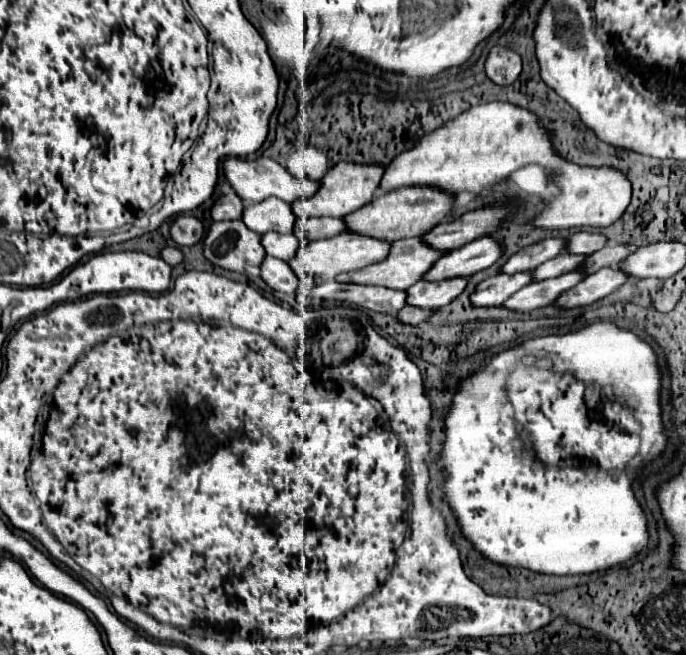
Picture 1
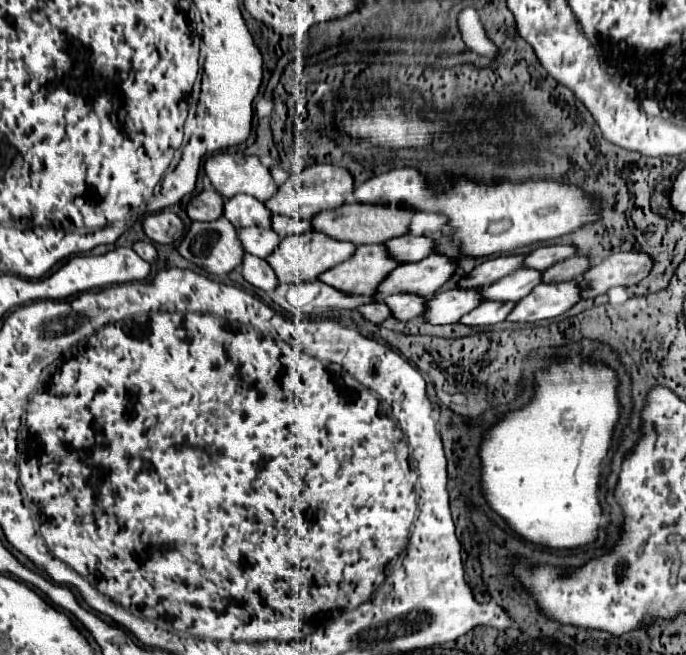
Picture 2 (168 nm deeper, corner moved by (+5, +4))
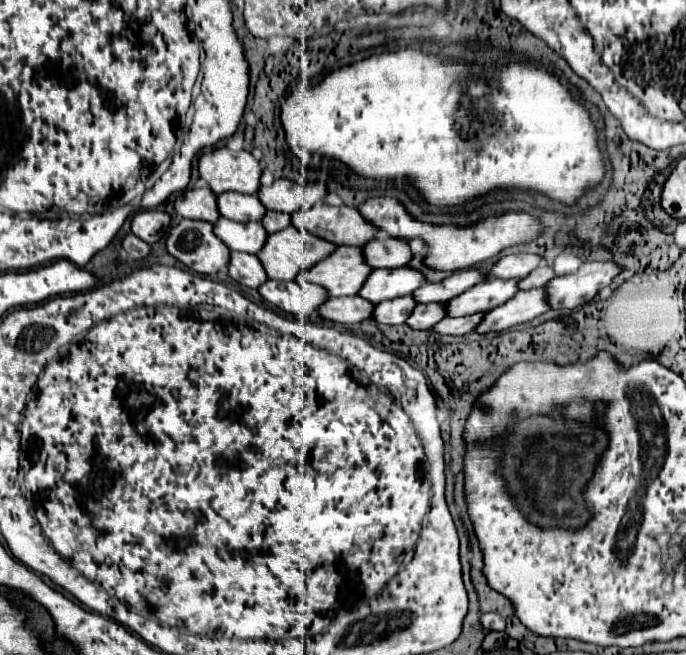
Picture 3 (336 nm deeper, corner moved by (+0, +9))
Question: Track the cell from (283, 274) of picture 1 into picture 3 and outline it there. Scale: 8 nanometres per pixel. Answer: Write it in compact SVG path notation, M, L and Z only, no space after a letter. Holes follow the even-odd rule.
M231 253L229 261L229 275L247 287L259 287L263 281L267 281L267 271L263 269L263 263L249 253Z

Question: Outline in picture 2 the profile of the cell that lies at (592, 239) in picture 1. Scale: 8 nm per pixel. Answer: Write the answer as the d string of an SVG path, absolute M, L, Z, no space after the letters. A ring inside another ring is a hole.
M538 246L524 258L522 266L532 270L546 270L564 258L572 258L574 254L574 246Z

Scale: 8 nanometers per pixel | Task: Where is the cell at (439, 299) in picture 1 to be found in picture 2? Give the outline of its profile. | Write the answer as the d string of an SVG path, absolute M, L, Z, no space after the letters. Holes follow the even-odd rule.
M394 294L394 296L386 298L384 304L390 308L392 318L406 322L406 320L412 320L422 314L422 302L424 302L424 298L418 298L416 294Z

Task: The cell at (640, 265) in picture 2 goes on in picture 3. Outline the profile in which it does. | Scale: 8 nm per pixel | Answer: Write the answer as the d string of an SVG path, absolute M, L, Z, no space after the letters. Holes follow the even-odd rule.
M587 261L575 273L551 279L547 283L551 309L575 309L589 303L621 271L623 267L615 261Z

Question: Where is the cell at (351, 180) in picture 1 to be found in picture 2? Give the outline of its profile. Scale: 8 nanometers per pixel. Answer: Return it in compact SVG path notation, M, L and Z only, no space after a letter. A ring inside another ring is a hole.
M320 164L320 166L310 166L302 170L300 174L290 174L290 178L278 186L276 194L266 200L266 208L272 214L284 214L292 216L296 220L310 220L314 214L322 210L330 210L334 206L342 206L342 198L346 192L354 190L354 180L348 170L332 164Z

